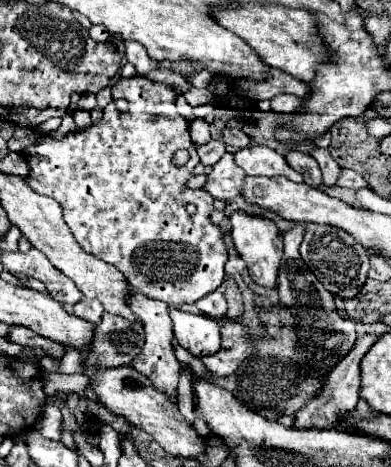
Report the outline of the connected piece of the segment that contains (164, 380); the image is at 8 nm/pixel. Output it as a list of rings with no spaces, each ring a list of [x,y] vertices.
[[[131,290],[131,298],[129,298],[133,312],[139,316],[139,320],[145,326],[145,346],[141,350],[141,354],[133,360],[133,368],[139,370],[141,374],[145,374],[149,380],[153,380],[153,384],[161,390],[165,390],[171,398],[177,398],[177,380],[181,374],[181,362],[175,356],[175,348],[173,348],[173,326],[171,326],[171,318],[169,318],[169,306],[161,300],[153,300],[143,296],[137,290]]]

